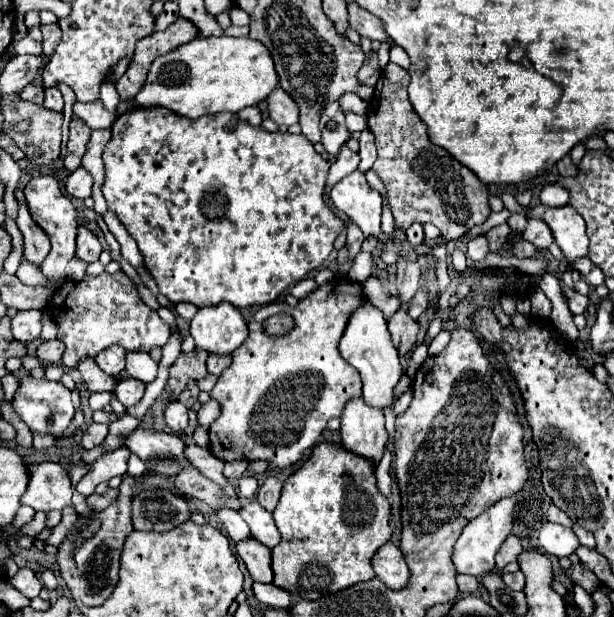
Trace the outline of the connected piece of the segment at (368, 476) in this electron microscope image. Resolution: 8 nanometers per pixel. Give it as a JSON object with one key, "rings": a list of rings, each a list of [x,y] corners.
{"rings":[[[324,440],[314,448],[304,466],[284,482],[280,502],[274,508],[274,520],[282,534],[280,544],[272,548],[274,584],[278,588],[284,588],[298,598],[318,600],[376,576],[370,560],[376,550],[390,540],[392,532],[388,526],[390,502],[378,492],[374,470],[376,466],[364,460],[364,456],[354,456],[352,452],[346,452],[342,444]]]}

